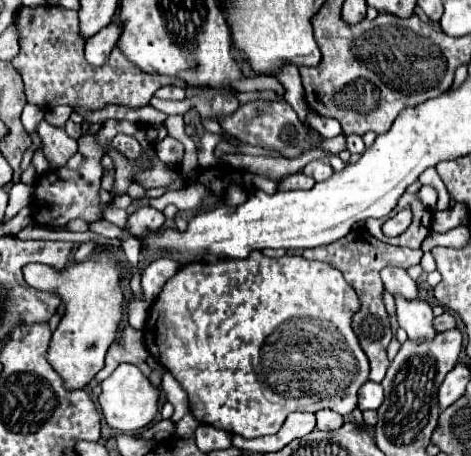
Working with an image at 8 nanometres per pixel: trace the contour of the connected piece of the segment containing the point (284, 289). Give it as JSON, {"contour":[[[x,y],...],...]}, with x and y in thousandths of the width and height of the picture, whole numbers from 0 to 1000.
{"contour":[[[537,550],[529,568],[465,568],[456,577],[397,577],[389,581],[342,634],[338,651],[329,656],[316,700],[304,717],[308,748],[316,761],[316,774],[329,792],[338,792],[397,857],[406,897],[414,919],[427,928],[444,928],[461,941],[473,941],[482,950],[503,950],[520,963],[541,963],[558,954],[580,954],[597,941],[605,914],[622,901],[656,901],[673,906],[677,897],[707,897],[720,910],[741,910],[758,893],[758,857],[762,849],[783,831],[783,787],[771,774],[762,743],[745,717],[749,691],[762,682],[762,656],[758,643],[749,643],[749,629],[732,616],[720,590],[703,586],[686,572],[652,572],[639,559],[601,559],[592,568],[563,564],[554,550]]]}

